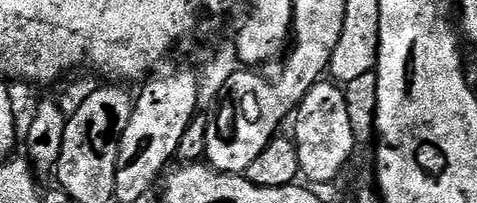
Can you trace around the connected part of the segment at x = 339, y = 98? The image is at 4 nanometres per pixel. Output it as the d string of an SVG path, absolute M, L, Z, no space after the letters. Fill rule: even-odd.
M321 79L310 87L310 91L306 91L296 107L294 140L298 163L303 180L313 181L308 182L313 186L330 184L356 153L356 129L352 126L352 109L348 106L348 97L343 91L345 90L336 81Z

